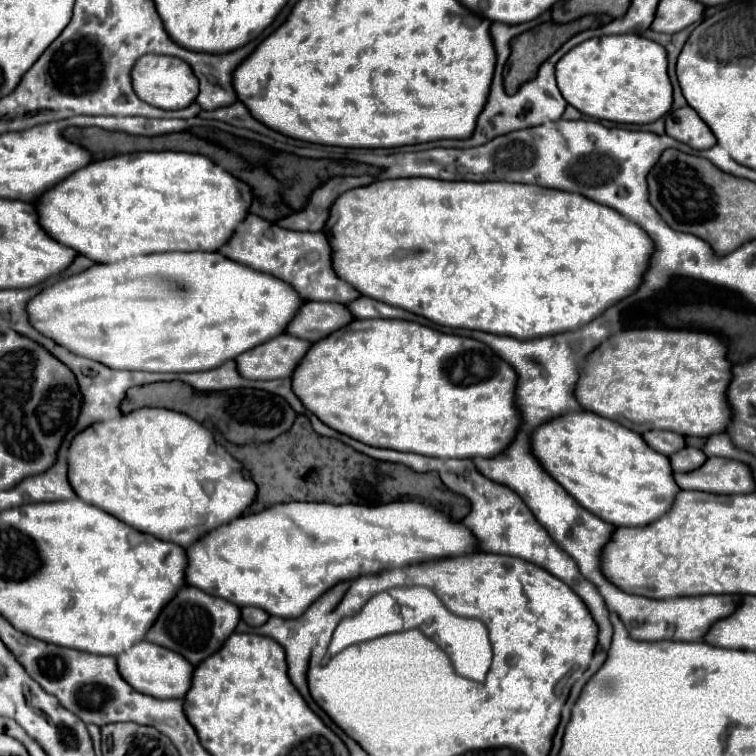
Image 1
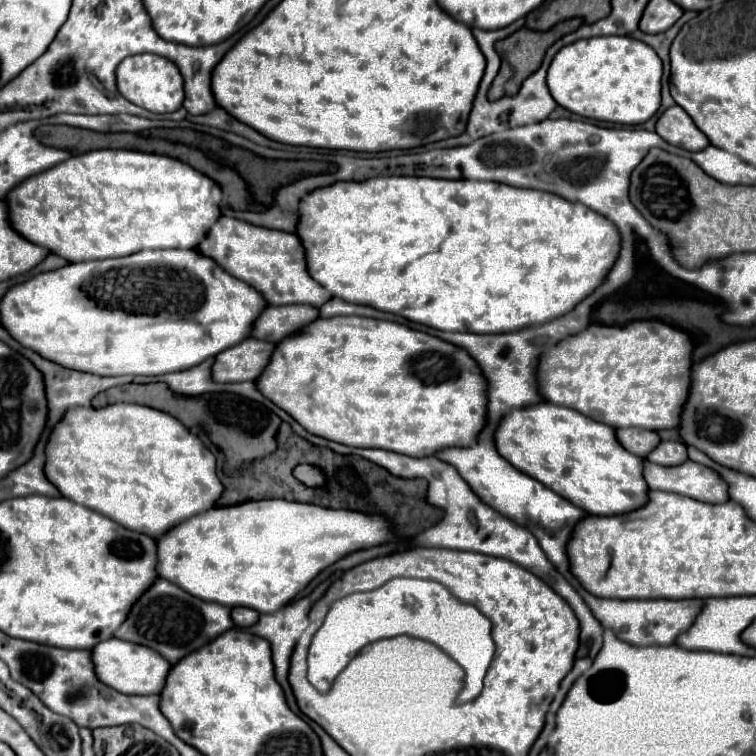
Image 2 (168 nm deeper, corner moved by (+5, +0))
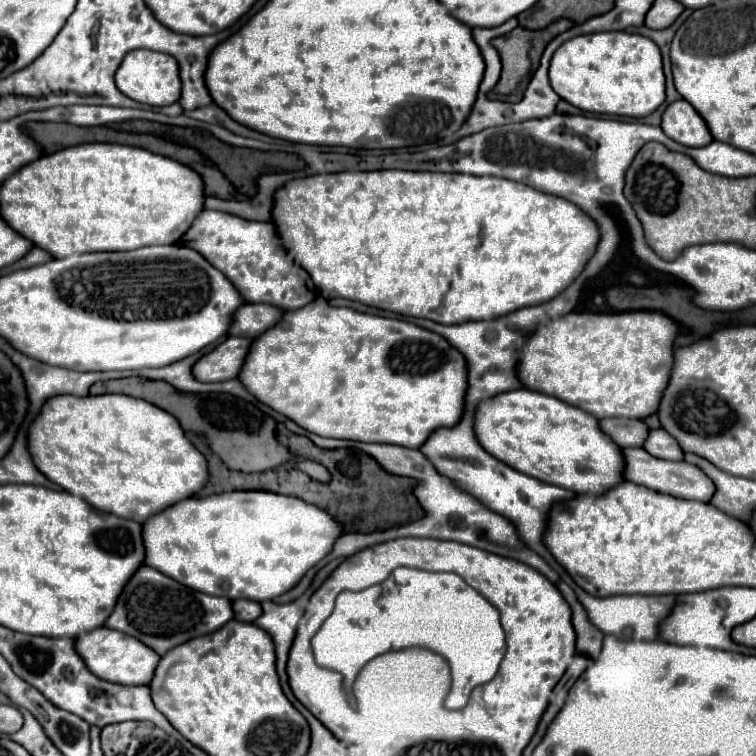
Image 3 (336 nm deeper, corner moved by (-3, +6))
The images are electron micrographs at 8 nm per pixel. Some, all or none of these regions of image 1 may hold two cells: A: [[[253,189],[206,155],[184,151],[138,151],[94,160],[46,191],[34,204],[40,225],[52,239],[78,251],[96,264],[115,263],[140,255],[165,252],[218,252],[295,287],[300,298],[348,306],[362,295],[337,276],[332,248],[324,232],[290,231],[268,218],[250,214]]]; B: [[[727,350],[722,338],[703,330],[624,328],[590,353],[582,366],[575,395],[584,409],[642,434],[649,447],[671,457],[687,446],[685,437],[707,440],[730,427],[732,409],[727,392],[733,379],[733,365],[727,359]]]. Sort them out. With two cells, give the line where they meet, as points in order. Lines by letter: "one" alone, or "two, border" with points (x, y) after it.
A: two, border (249, 214), (235, 228), (218, 252)
B: two, border (642, 434), (647, 430), (663, 429), (673, 430), (685, 436)

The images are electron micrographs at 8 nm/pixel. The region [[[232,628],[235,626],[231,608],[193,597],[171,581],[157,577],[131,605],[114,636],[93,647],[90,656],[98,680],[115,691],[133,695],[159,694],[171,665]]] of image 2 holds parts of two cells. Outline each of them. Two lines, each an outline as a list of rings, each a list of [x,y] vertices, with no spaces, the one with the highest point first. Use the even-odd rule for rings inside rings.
[[[157,577],[148,590],[131,605],[126,619],[114,631],[113,637],[149,647],[162,655],[167,663],[175,665],[185,655],[206,646],[206,643],[232,628],[235,626],[231,618],[231,608],[193,597],[190,592],[182,590],[171,581]]]
[[[112,637],[110,640],[105,639],[98,643],[98,646],[90,650],[90,656],[92,656],[98,680],[104,682],[108,687],[114,688],[115,691],[124,694],[159,694],[164,688],[166,676],[168,676],[171,666],[157,651],[117,639],[116,637]]]

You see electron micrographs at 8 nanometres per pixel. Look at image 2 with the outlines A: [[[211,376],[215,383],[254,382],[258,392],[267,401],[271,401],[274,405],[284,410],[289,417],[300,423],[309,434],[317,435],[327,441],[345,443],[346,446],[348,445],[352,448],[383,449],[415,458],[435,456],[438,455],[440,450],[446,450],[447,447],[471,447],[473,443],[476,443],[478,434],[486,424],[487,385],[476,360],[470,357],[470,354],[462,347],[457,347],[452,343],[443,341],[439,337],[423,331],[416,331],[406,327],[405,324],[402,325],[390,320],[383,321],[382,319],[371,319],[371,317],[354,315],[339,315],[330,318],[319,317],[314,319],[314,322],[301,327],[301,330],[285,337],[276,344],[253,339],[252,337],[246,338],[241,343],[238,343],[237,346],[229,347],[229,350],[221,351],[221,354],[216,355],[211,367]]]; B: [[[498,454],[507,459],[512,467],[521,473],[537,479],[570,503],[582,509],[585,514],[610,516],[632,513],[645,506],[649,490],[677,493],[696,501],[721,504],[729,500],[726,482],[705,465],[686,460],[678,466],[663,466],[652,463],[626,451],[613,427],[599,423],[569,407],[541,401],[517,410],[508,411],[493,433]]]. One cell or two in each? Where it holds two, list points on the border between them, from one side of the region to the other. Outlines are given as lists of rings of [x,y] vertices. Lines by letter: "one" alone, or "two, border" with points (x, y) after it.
A: two, border (275, 344), (262, 372), (254, 381)
B: two, border (644, 459), (642, 461), (641, 475), (649, 489)

